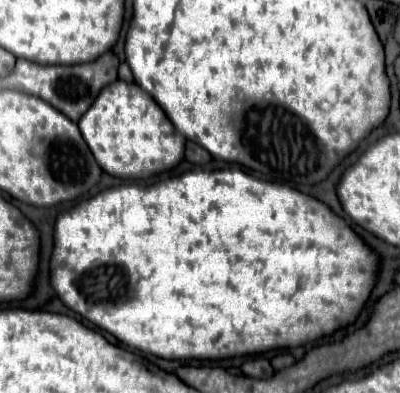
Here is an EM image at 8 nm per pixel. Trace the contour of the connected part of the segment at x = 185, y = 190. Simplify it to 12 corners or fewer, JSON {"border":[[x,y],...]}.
{"border":[[235,168],[57,216],[69,310],[165,360],[355,320],[377,254]]}

